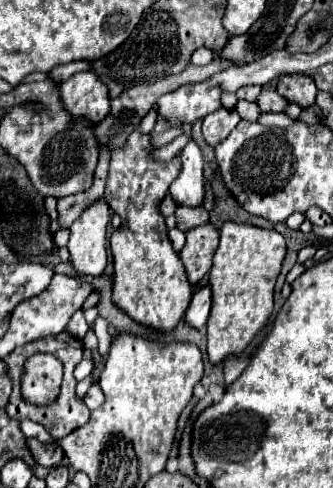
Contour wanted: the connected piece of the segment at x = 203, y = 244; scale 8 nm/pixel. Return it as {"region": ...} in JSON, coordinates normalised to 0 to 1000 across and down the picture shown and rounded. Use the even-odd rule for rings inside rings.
{"region":[[[637,457],[559,473],[559,506],[541,514],[541,531],[559,543],[565,572],[589,584],[637,547],[637,527],[655,506],[655,469]]]}

